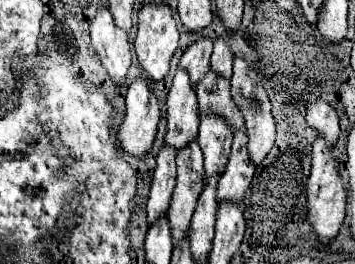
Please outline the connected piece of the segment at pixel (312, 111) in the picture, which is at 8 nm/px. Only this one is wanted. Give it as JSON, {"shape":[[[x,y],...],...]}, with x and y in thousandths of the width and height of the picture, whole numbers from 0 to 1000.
{"shape":[[[862,375],[862,466],[901,496],[924,542],[946,549],[952,534],[952,436],[930,390],[913,375]]]}

